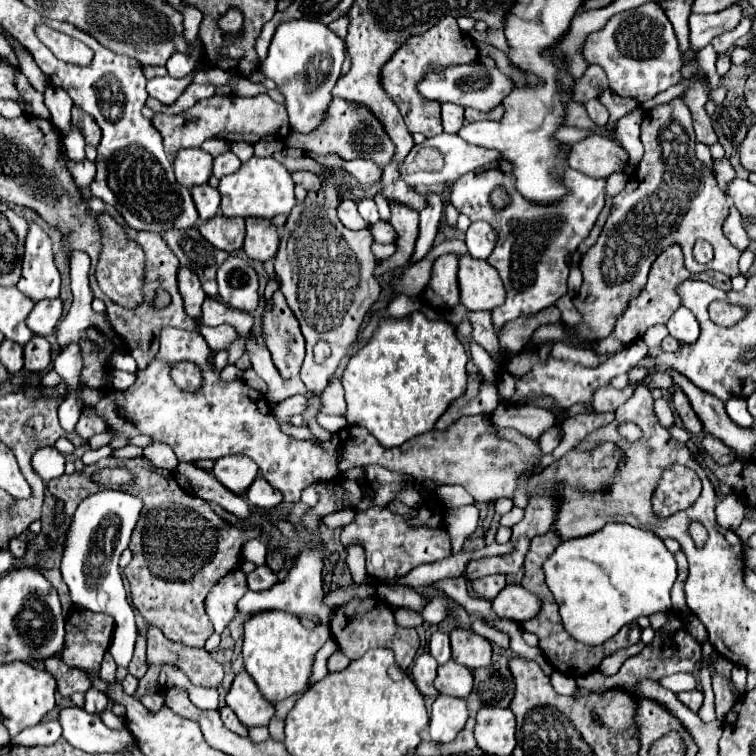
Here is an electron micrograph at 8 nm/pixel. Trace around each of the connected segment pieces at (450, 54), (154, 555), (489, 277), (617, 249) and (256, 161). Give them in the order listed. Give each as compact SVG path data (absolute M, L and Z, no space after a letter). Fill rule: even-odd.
M445 16L445 18L439 20L435 26L431 26L427 32L423 32L423 34L419 34L419 36L411 36L411 38L395 52L395 56L391 56L391 60L387 60L387 64L383 64L383 72L379 72L379 78L381 78L383 90L387 92L387 96L391 96L391 100L395 100L395 104L399 104L401 116L403 116L403 120L405 120L405 124L407 124L407 130L409 130L411 134L421 132L423 136L431 138L431 136L437 136L437 134L443 132L441 120L439 120L441 104L439 104L439 102L429 102L429 100L425 100L425 98L417 92L415 84L425 76L425 72L435 70L435 68L441 68L443 64L445 64L445 66L451 66L451 64L475 64L477 60L479 60L479 52L477 52L477 48L475 48L475 42L471 40L471 36L467 36L467 34L463 34L463 32L459 30L459 26L457 26L457 22L455 22L453 16Z
M145 456L131 460L103 458L97 464L85 466L83 472L63 474L61 478L51 480L47 484L49 492L65 502L63 510L67 516L73 516L81 500L103 488L91 480L91 474L95 470L103 470L105 466L129 468L135 474L135 482L117 488L127 490L129 494L141 498L141 502L145 504L129 542L133 560L125 568L133 606L141 612L141 616L147 622L155 624L171 642L201 648L205 640L213 634L213 624L205 614L203 600L225 574L229 574L233 568L239 566L241 548L245 546L247 540L255 536L255 532L231 526L225 520L221 520L211 510L209 502L187 494L177 484L173 472L155 468Z
M471 256L459 258L459 304L469 312L493 310L503 304L505 288L497 270L487 260L475 260Z
M681 98L657 106L647 112L641 124L641 142L645 156L623 192L613 198L611 214L601 236L581 260L583 286L573 304L581 308L583 322L575 328L585 340L597 342L611 334L619 316L627 310L633 296L647 284L647 274L659 252L671 244L683 248L685 268L691 274L715 270L727 276L737 276L741 252L729 244L723 234L723 220L729 212L729 202L719 190L713 172L695 156L695 132L691 112ZM697 238L711 242L715 258L709 264L697 264L691 250Z
M249 158L235 174L223 176L217 190L221 192L221 210L225 216L273 218L277 214L289 214L297 202L293 194L291 174L275 158Z

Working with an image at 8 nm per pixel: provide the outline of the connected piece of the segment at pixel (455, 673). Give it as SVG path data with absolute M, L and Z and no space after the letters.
M455 660L437 668L435 688L439 694L447 694L453 698L467 698L473 688L473 674L469 668L459 666Z

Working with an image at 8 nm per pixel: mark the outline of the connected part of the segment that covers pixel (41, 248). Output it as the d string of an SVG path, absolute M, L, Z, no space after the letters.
M29 222L29 234L23 256L23 274L17 288L31 296L33 302L43 298L57 298L61 290L61 276L53 262L51 238L35 222Z

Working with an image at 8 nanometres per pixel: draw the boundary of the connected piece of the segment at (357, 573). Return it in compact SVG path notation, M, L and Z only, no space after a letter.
M359 546L347 548L346 562L355 584L373 585L368 581L368 575L366 575L366 558L363 548L359 548Z

